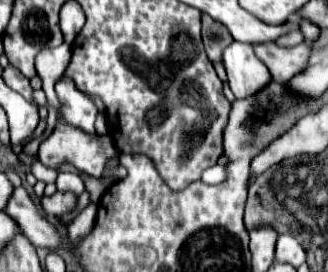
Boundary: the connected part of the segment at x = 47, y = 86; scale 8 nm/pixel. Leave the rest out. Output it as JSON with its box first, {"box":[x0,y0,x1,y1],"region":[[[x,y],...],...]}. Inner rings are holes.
{"box":[35,43,71,111],"region":[[[63,43],[55,49],[43,49],[35,61],[37,73],[43,79],[43,91],[47,95],[47,103],[57,107],[57,111],[59,111],[59,101],[53,87],[55,81],[65,73],[65,67],[69,65],[69,57],[71,57],[71,45]]]}

